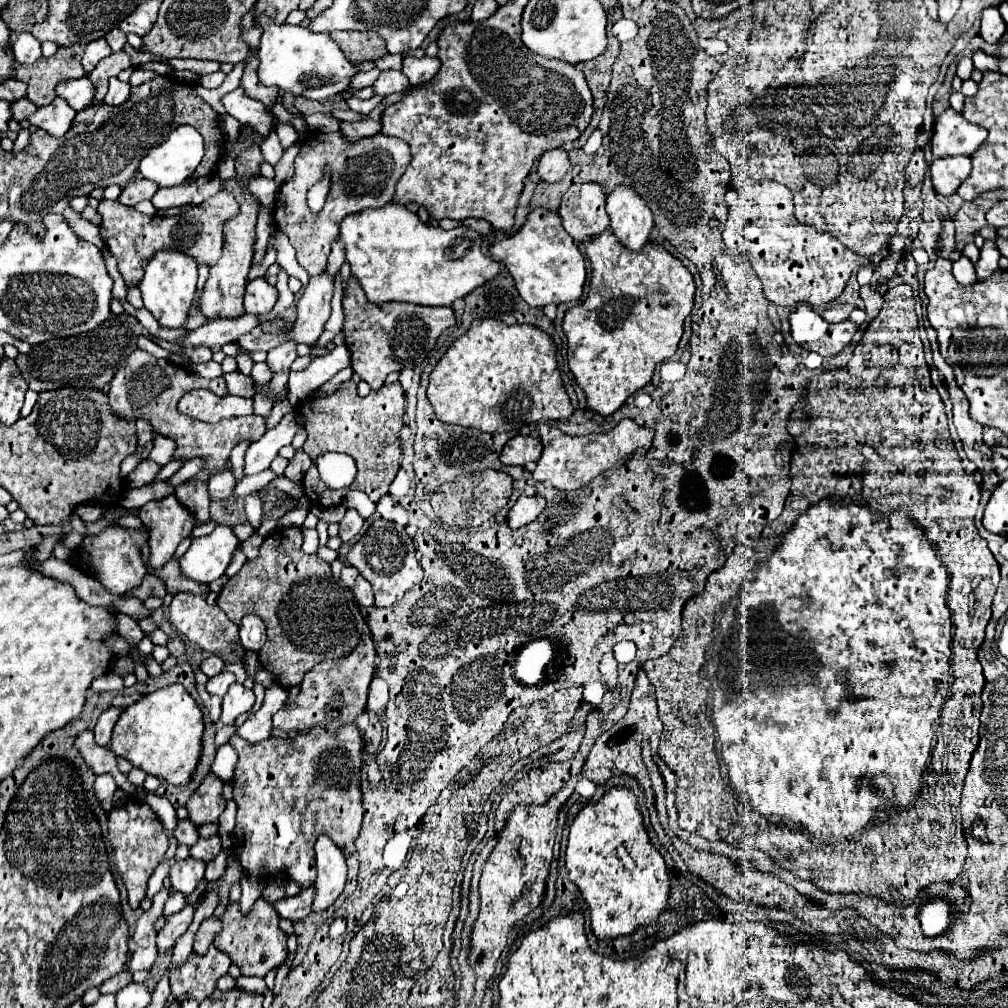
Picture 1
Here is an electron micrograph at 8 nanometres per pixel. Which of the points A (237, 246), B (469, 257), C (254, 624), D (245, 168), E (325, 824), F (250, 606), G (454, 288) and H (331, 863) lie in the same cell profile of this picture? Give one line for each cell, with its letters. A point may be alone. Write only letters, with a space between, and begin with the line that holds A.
A D
B G
C
E
F
H

